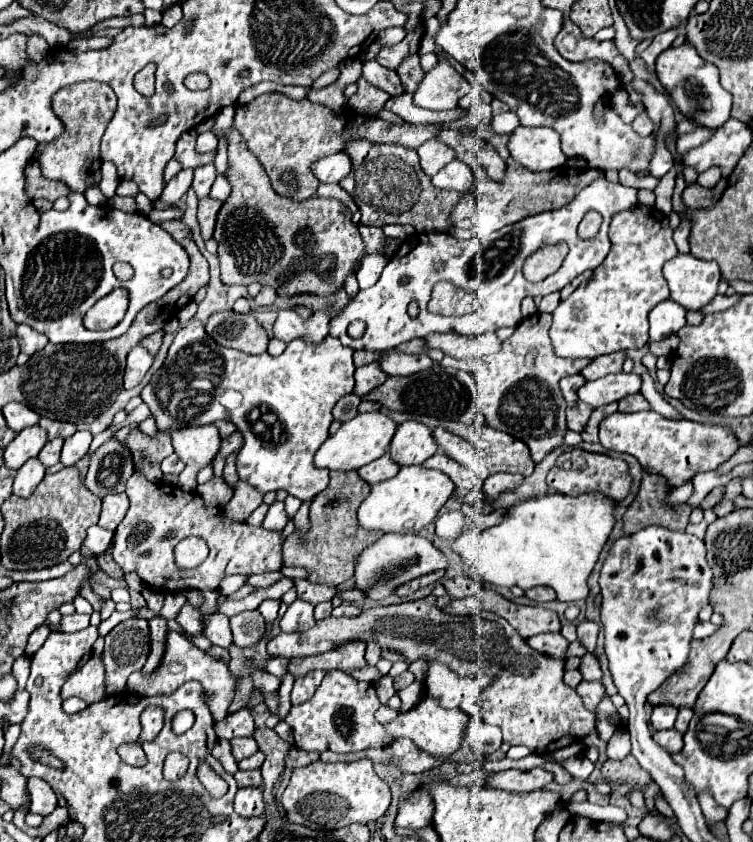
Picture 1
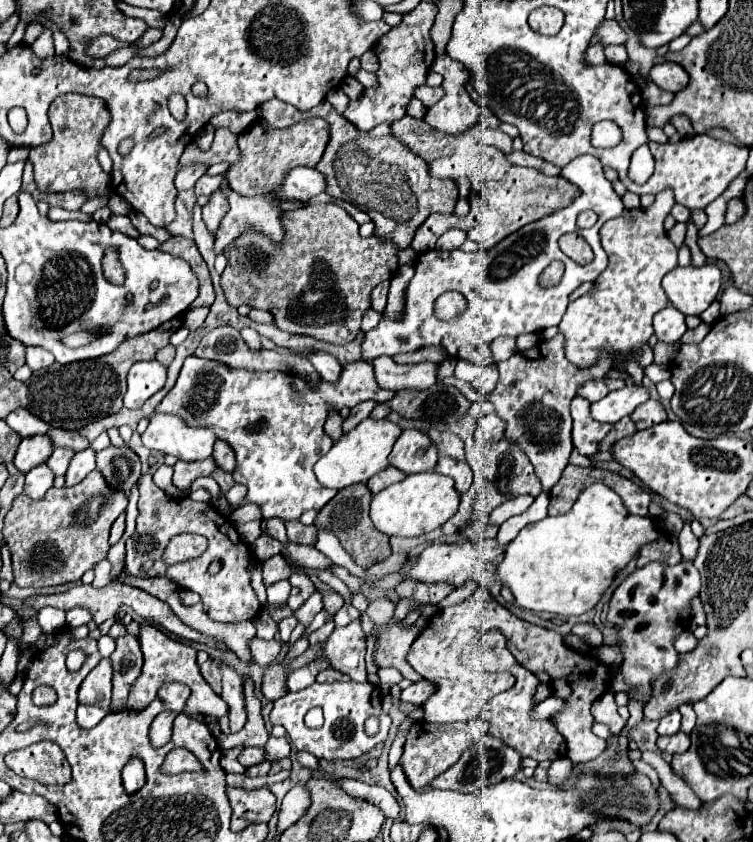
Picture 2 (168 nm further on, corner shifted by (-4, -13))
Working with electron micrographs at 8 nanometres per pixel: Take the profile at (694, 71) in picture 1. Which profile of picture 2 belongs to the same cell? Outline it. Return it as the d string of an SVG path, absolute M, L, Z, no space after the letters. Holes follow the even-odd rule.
M662 61L662 63L656 63L650 71L650 79L662 89L662 91L672 91L672 93L678 93L680 89L686 89L688 85L688 71L678 65L678 63L668 63L668 61Z

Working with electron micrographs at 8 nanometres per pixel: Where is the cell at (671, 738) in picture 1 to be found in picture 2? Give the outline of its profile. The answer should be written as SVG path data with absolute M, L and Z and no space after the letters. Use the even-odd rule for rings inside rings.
M678 731L676 735L670 735L670 737L658 737L658 749L666 751L670 755L686 753L688 747L690 747L690 737L684 735L682 731Z

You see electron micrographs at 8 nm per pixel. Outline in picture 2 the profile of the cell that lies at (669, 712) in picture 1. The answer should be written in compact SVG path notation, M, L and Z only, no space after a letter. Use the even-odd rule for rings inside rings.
M672 711L660 719L658 735L674 735L678 731L680 731L680 713L678 711Z

